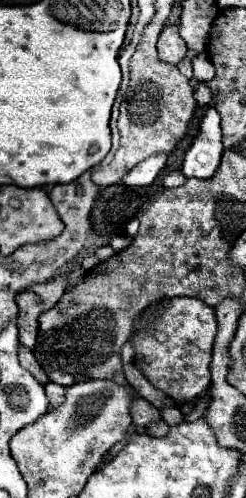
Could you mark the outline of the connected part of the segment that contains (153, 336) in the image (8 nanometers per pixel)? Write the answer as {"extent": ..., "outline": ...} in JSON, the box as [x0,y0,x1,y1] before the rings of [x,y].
{"extent":[132,297,216,403],"outline":[[[174,297],[166,305],[156,305],[150,307],[150,317],[142,317],[138,321],[136,335],[132,337],[132,347],[134,347],[134,365],[142,369],[144,377],[162,393],[172,397],[178,403],[192,401],[194,397],[202,395],[210,387],[210,361],[212,361],[212,345],[216,337],[216,311],[206,305],[204,301],[198,301],[194,297]]]}

